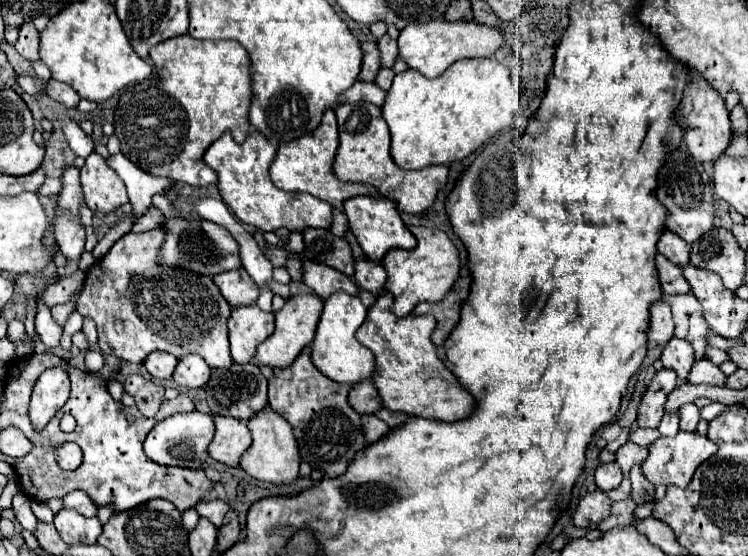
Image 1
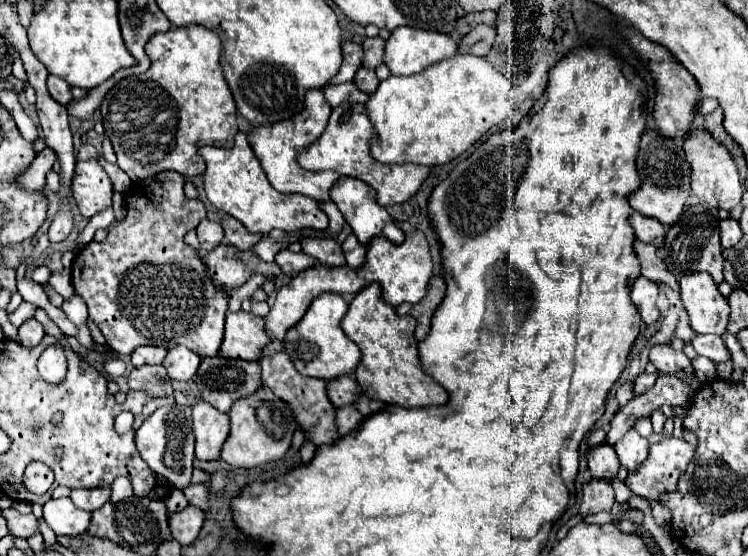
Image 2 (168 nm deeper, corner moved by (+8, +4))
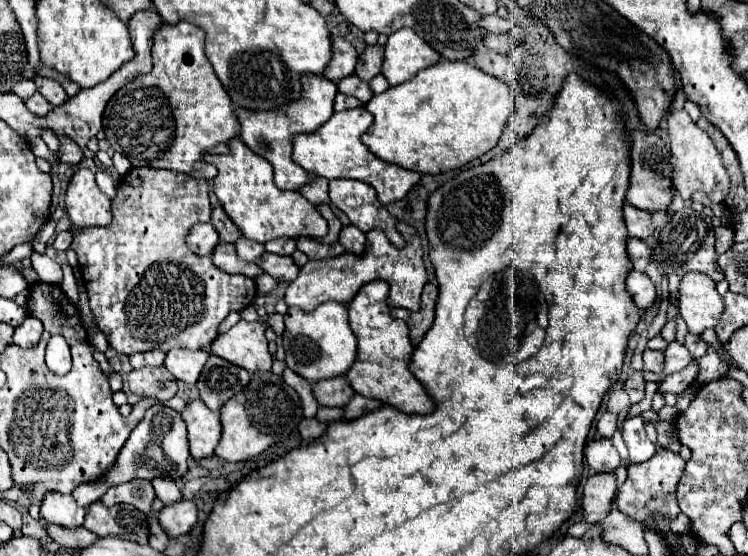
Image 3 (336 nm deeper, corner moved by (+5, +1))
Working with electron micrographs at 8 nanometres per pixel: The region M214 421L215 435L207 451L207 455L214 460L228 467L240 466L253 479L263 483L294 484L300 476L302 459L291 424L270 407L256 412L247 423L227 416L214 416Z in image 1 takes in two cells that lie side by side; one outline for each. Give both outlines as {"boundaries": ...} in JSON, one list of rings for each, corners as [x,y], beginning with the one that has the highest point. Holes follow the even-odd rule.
{"boundaries":[[[[270,407],[256,412],[246,424],[251,431],[252,443],[247,452],[243,454],[240,467],[253,479],[263,481],[263,483],[294,484],[300,476],[299,464],[302,459],[291,424]]],[[[214,416],[214,421],[215,435],[208,446],[207,455],[228,467],[240,466],[244,452],[252,443],[246,422],[227,416]]]]}

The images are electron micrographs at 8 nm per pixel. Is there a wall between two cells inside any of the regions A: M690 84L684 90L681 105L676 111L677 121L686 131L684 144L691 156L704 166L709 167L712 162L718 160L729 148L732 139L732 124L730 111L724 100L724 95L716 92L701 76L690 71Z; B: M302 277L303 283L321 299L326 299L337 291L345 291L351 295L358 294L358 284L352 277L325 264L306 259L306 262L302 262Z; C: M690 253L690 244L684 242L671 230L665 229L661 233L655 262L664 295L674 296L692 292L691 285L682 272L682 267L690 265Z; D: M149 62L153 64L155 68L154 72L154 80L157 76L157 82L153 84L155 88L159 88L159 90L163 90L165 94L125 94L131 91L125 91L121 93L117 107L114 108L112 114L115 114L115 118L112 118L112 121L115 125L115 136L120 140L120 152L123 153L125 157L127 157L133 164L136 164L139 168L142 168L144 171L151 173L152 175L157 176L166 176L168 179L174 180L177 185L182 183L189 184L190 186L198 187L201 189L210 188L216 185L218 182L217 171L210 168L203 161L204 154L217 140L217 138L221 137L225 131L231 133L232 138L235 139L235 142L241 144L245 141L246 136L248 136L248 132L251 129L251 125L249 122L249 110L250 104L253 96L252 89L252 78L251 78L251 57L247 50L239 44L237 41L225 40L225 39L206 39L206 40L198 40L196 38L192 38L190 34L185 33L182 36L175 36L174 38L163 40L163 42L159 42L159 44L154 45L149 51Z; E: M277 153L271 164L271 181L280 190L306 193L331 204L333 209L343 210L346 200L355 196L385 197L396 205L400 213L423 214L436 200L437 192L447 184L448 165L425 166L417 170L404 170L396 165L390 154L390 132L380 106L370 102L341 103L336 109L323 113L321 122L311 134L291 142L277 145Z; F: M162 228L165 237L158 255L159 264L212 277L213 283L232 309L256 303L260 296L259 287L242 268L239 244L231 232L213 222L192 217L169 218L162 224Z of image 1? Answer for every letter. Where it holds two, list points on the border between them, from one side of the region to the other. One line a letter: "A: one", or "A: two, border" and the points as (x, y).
A: one
B: one
C: two, border (658, 253), (662, 253), (681, 267)
D: one
E: two, border (334, 109), (339, 141), (332, 170), (343, 181), (372, 185), (381, 195)
F: two, border (241, 267), (222, 271), (212, 277)

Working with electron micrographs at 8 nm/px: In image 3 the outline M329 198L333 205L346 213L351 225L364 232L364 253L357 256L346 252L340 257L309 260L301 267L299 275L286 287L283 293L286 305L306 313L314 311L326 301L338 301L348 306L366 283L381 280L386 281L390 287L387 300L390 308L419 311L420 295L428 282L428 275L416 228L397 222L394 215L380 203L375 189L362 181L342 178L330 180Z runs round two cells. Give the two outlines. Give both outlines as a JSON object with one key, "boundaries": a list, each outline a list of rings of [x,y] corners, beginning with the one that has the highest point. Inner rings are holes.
{"boundaries":[[[[332,179],[329,181],[329,198],[333,205],[346,213],[351,225],[364,234],[379,229],[384,231],[394,248],[405,247],[404,236],[396,227],[397,220],[380,203],[371,185],[354,179]]],[[[397,222],[397,229],[404,236],[405,247],[394,248],[384,231],[374,229],[365,233],[366,243],[362,255],[353,255],[349,252],[340,257],[309,260],[301,267],[299,275],[288,286],[283,293],[283,299],[289,308],[297,308],[306,313],[314,311],[321,303],[326,301],[338,301],[343,305],[349,305],[358,294],[358,290],[366,283],[381,280],[386,281],[390,287],[388,305],[390,308],[404,308],[415,312],[419,311],[420,295],[428,275],[424,267],[423,248],[416,228],[403,222]]]]}

